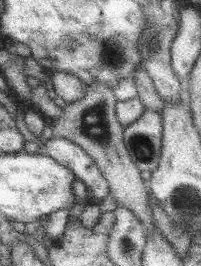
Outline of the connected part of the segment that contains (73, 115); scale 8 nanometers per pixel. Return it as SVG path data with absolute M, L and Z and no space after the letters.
M93 82L85 85L83 95L80 100L66 104L59 117L51 119L51 126L49 127L52 135L64 137L79 145L91 157L106 179L110 189L108 195L115 199L116 207L130 209L139 218L147 232L155 230L148 208L148 186L139 176L140 171L131 161L123 143L122 131L124 127L117 122L114 113L117 101L113 95L112 87Z

